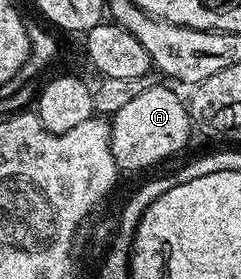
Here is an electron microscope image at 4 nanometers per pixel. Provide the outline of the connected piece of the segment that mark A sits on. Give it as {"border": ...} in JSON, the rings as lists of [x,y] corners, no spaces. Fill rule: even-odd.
{"border":[[[154,84],[135,100],[130,100],[119,112],[112,115],[109,127],[109,147],[113,159],[117,162],[118,171],[145,170],[172,154],[177,154],[189,142],[191,119],[189,108],[184,97],[180,98],[173,90],[161,84]]]}

